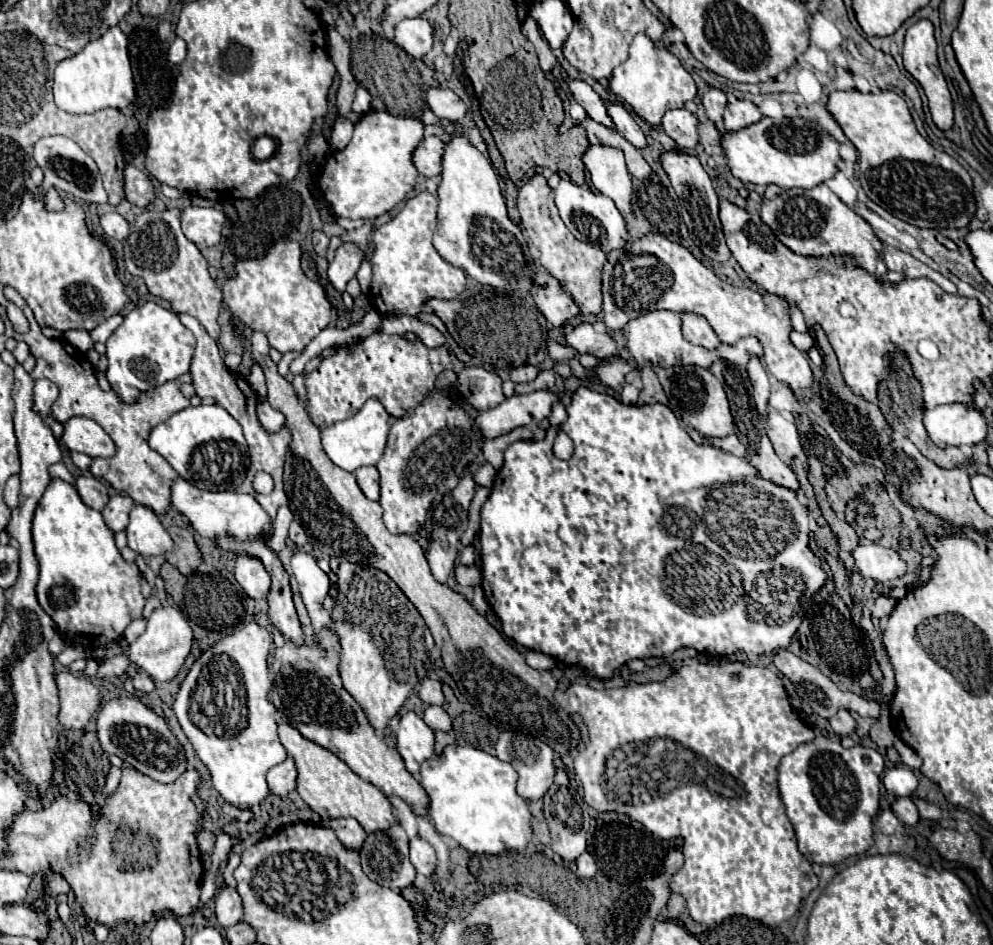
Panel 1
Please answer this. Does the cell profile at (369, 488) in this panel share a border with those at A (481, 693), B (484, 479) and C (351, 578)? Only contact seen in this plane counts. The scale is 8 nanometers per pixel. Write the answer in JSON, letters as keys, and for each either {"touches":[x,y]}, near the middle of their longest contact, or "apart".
{"A":{"touches":[362,490]},"B":"apart","C":"apart"}

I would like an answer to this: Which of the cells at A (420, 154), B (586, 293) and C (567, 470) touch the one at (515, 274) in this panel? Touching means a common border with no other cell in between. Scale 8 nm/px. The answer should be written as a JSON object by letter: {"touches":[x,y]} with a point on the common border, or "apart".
{"A":{"touches":[441,159]},"B":{"touches":[523,233]},"C":"apart"}

